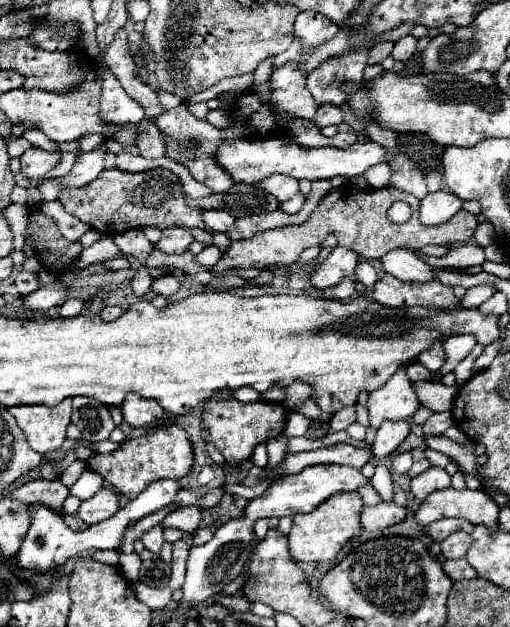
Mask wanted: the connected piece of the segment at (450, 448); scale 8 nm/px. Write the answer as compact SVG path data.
M427 437L425 443L427 443L427 447L445 453L457 465L461 465L467 473L477 477L477 463L475 463L475 453L473 453L473 443L459 445L459 443L451 441L451 439L445 439L445 437Z

